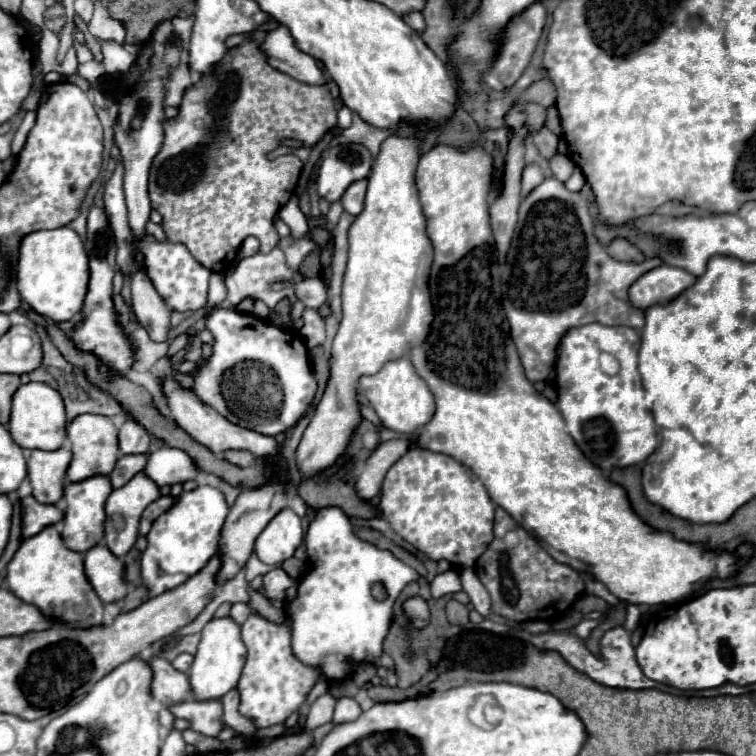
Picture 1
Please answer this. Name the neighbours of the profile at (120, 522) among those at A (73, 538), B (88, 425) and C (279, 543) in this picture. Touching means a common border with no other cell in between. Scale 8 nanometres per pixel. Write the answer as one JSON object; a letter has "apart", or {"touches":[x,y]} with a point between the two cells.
{"A":{"touches":[105,515]},"B":"apart","C":"apart"}

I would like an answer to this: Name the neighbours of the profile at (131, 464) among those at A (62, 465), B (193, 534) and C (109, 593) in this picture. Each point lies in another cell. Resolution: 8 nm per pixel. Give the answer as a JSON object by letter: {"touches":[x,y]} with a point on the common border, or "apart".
{"A":"apart","B":"apart","C":"apart"}

